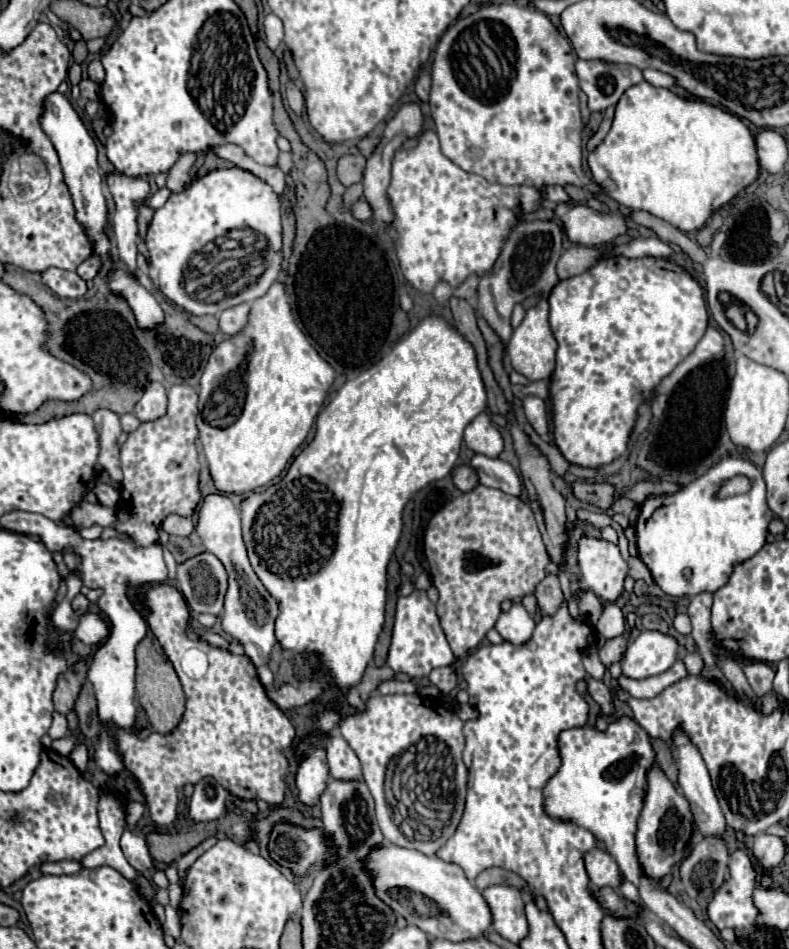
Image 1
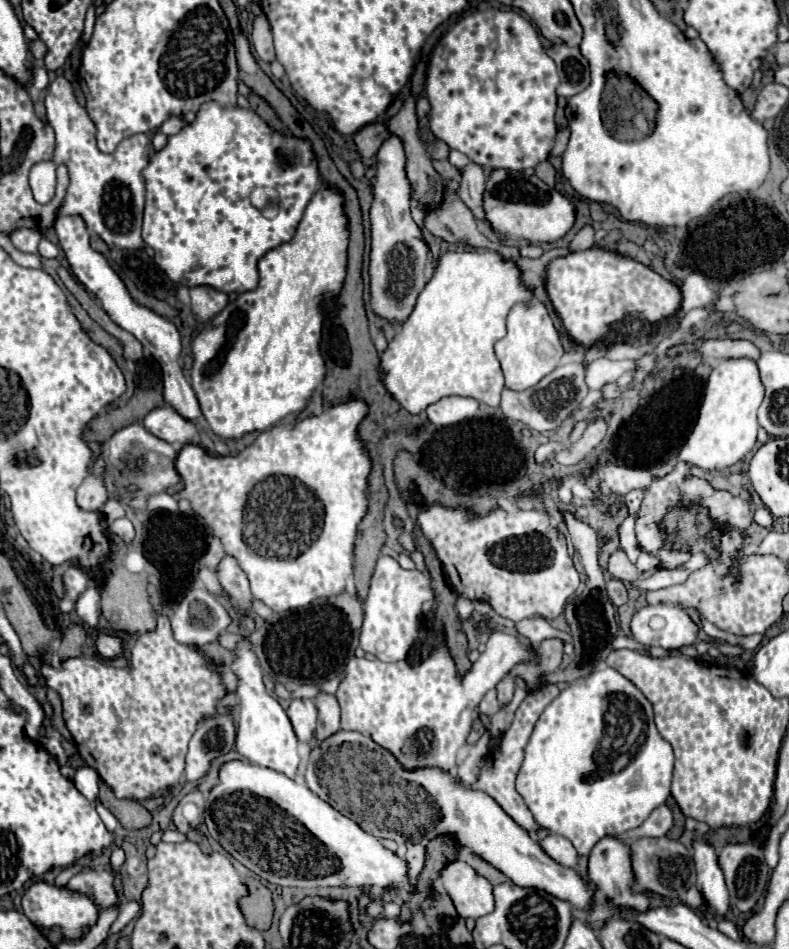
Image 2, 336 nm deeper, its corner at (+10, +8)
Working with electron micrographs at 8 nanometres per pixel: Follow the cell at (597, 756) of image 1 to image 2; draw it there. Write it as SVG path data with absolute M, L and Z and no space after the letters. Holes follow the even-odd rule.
M600 668L586 680L570 684L554 698L538 718L526 756L516 778L516 790L524 798L536 824L550 834L566 836L578 856L588 856L598 840L638 828L654 808L666 802L672 784L674 752L654 724L652 704L614 668Z

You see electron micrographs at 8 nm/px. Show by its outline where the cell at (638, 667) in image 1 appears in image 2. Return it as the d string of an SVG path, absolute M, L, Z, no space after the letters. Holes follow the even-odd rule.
M656 604L640 608L630 622L632 636L646 646L680 648L686 644L696 644L698 626L676 604Z

